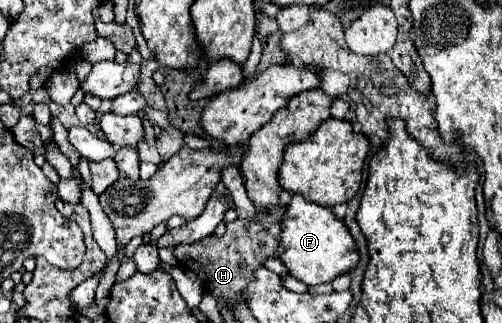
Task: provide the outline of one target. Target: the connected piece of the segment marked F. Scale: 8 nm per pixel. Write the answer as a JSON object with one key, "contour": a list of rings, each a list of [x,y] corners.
{"contour":[[[293,195],[285,221],[281,225],[281,245],[279,245],[279,259],[287,265],[289,273],[307,283],[331,283],[331,279],[349,273],[351,267],[359,263],[359,251],[355,239],[349,235],[347,225],[335,217],[329,207],[321,207],[303,195]]]}

